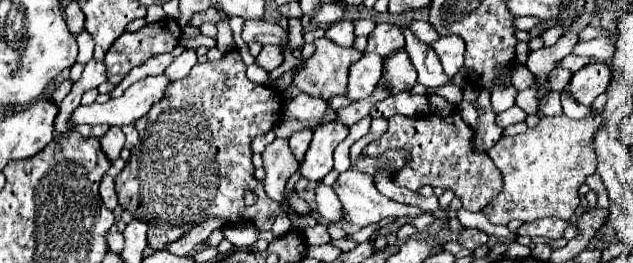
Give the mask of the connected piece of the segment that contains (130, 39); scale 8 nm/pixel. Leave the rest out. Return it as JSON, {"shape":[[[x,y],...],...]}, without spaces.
{"shape":[[[169,17],[149,23],[135,33],[125,31],[105,55],[109,83],[117,85],[135,65],[143,65],[153,55],[173,51],[179,43],[179,35],[181,27]]]}

